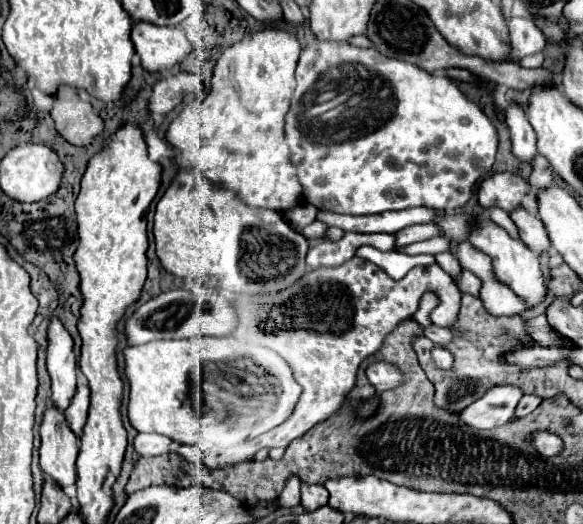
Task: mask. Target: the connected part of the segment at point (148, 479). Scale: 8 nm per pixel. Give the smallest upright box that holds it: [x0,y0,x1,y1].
[126,453,196,495]

